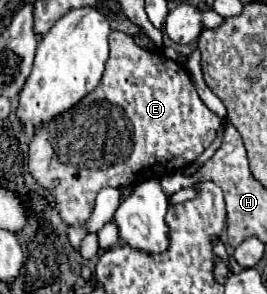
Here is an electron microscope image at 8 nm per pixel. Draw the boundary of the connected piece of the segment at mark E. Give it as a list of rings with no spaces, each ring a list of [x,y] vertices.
[[[113,31],[109,35],[109,47],[109,61],[95,91],[55,119],[37,125],[35,135],[29,141],[29,173],[41,187],[59,199],[59,215],[73,227],[79,227],[89,219],[95,197],[103,187],[127,187],[143,179],[161,179],[185,169],[215,141],[221,125],[221,119],[207,111],[199,99],[189,75],[185,73],[187,69],[181,63],[167,59],[163,53],[141,49],[135,45],[133,37],[123,31]]]

